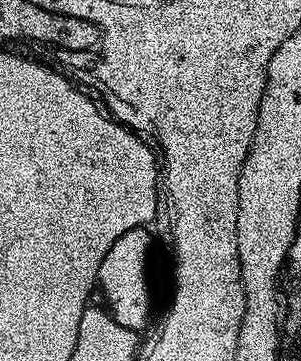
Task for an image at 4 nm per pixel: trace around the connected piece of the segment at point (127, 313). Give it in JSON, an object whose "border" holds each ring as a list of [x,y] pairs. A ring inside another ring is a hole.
{"border":[[[137,227],[123,233],[109,248],[98,271],[98,286],[108,303],[107,311],[125,329],[142,332],[151,315],[151,289],[147,275],[147,265],[151,255],[151,235],[149,229]]]}

